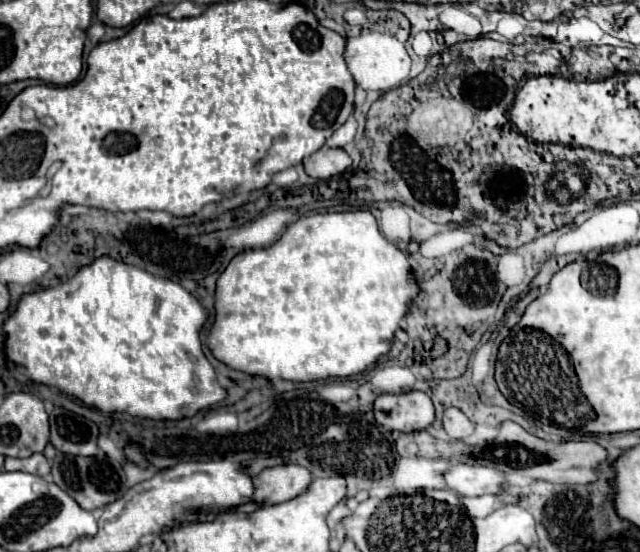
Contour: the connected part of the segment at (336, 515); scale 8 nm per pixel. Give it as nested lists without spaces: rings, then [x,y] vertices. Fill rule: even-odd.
[[[343,499],[331,513],[329,513],[329,527],[333,527],[335,523],[339,523],[345,515],[349,515],[351,513],[351,509],[347,507],[347,499]]]

